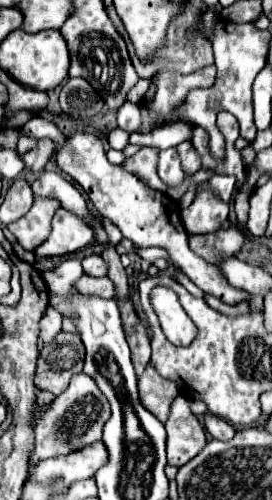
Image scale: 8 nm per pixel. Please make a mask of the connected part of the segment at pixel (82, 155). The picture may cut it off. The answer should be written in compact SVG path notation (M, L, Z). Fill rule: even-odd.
M74 133L68 137L68 143L64 147L56 147L56 163L58 167L68 173L90 197L94 207L102 217L112 219L122 235L130 239L136 247L146 249L146 247L162 247L170 253L172 261L180 265L180 269L190 277L194 285L198 285L204 293L210 293L218 297L220 301L228 305L238 305L238 303L248 303L250 293L244 289L232 287L226 277L220 273L218 267L206 263L200 255L196 255L186 241L186 231L180 219L180 207L178 203L154 189L150 189L146 183L138 181L134 175L126 173L120 169L120 165L112 165L106 159L106 151L102 147L102 141L96 135L90 133Z

